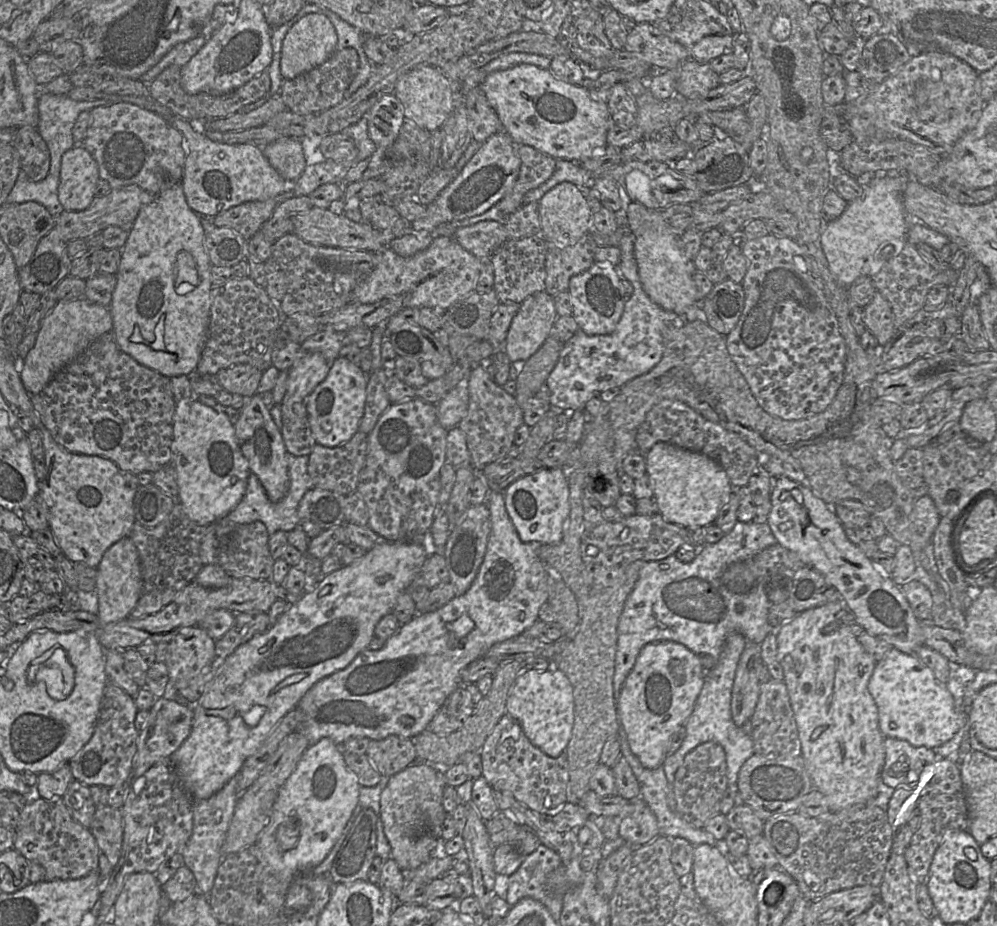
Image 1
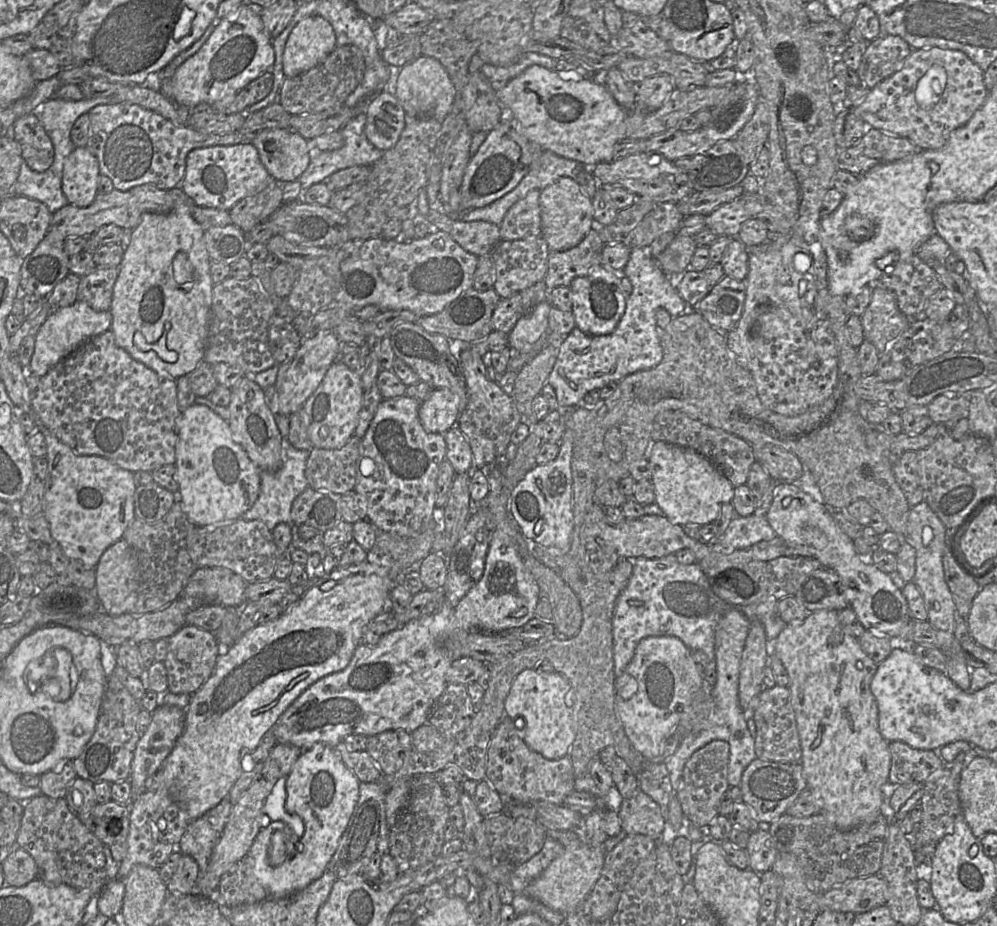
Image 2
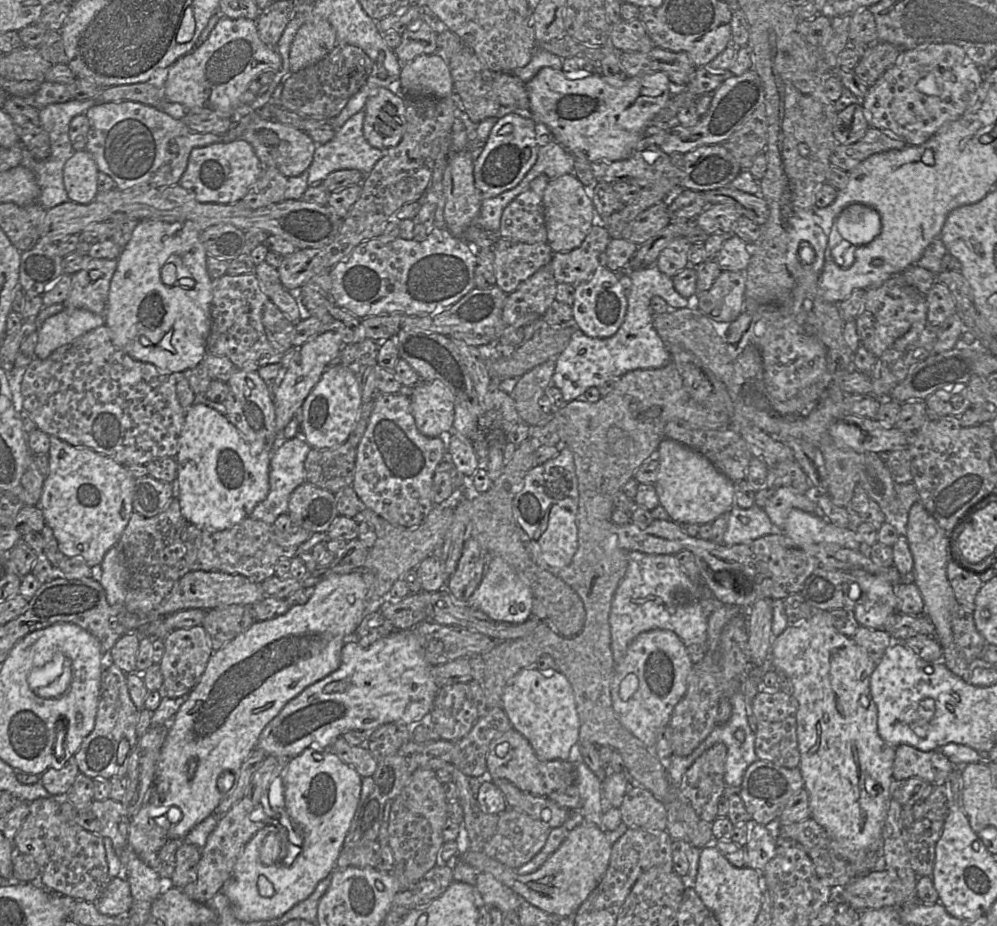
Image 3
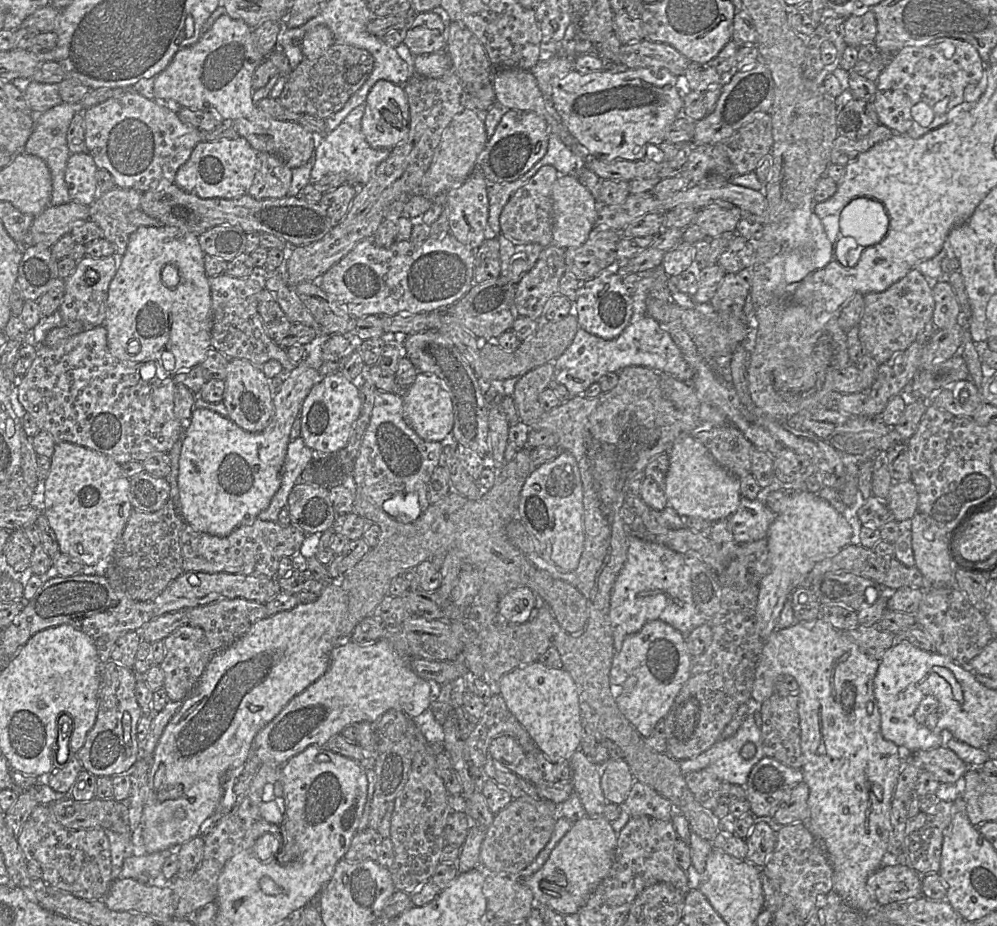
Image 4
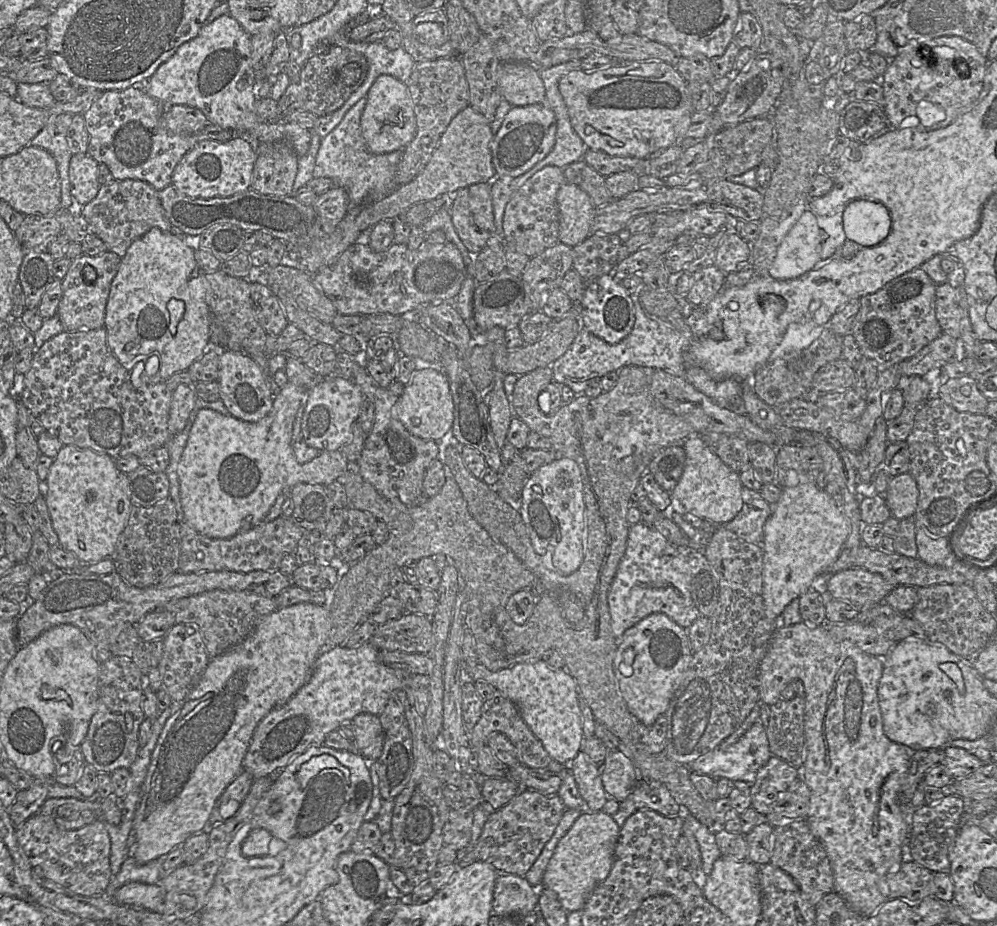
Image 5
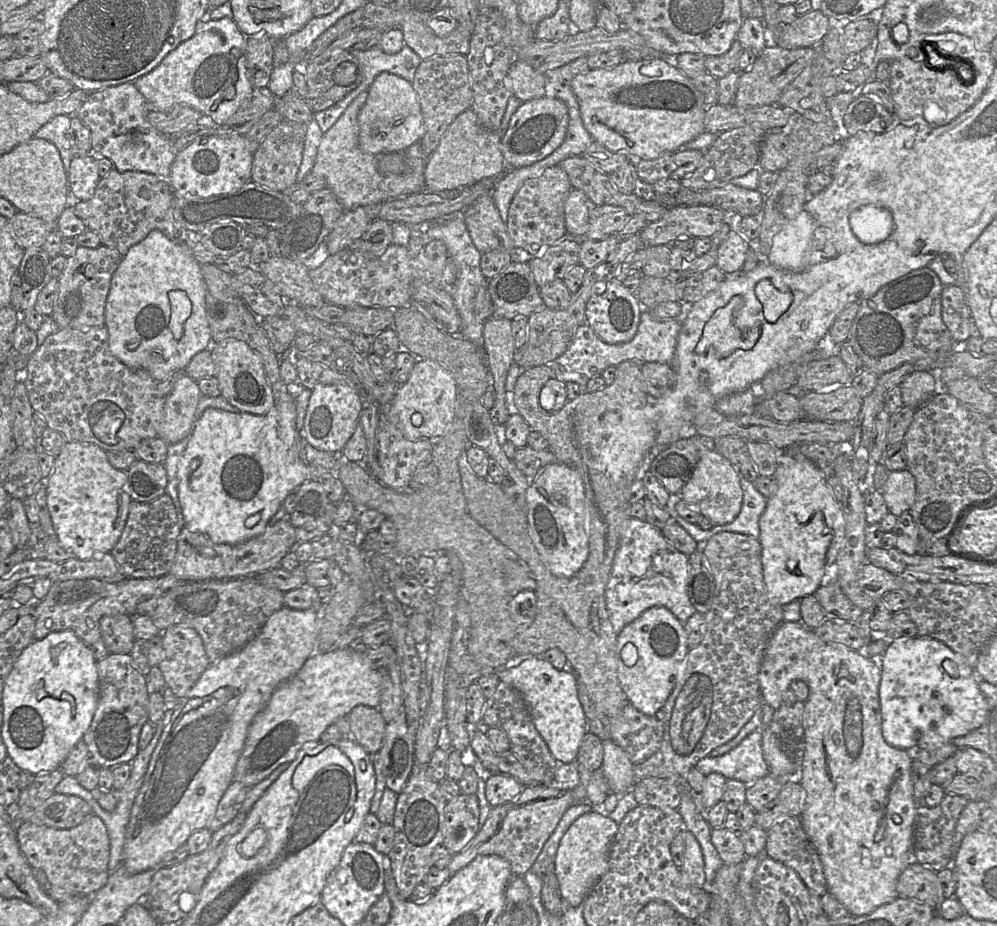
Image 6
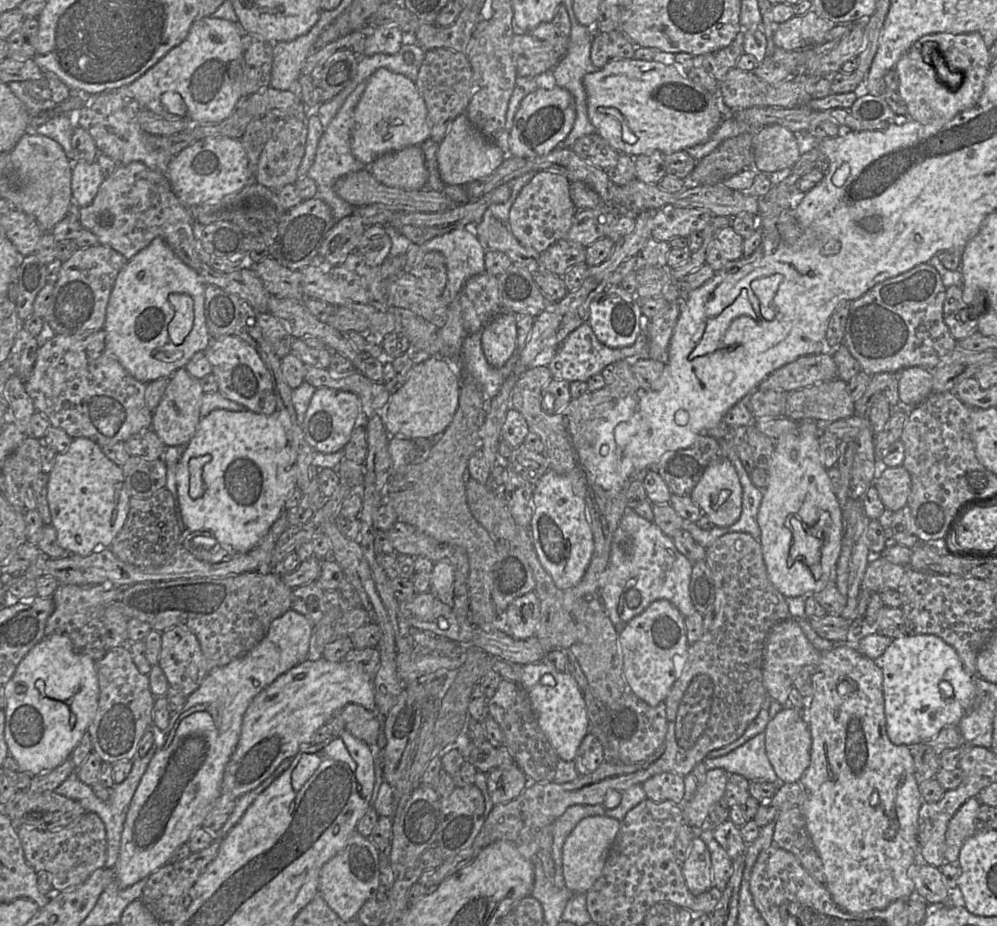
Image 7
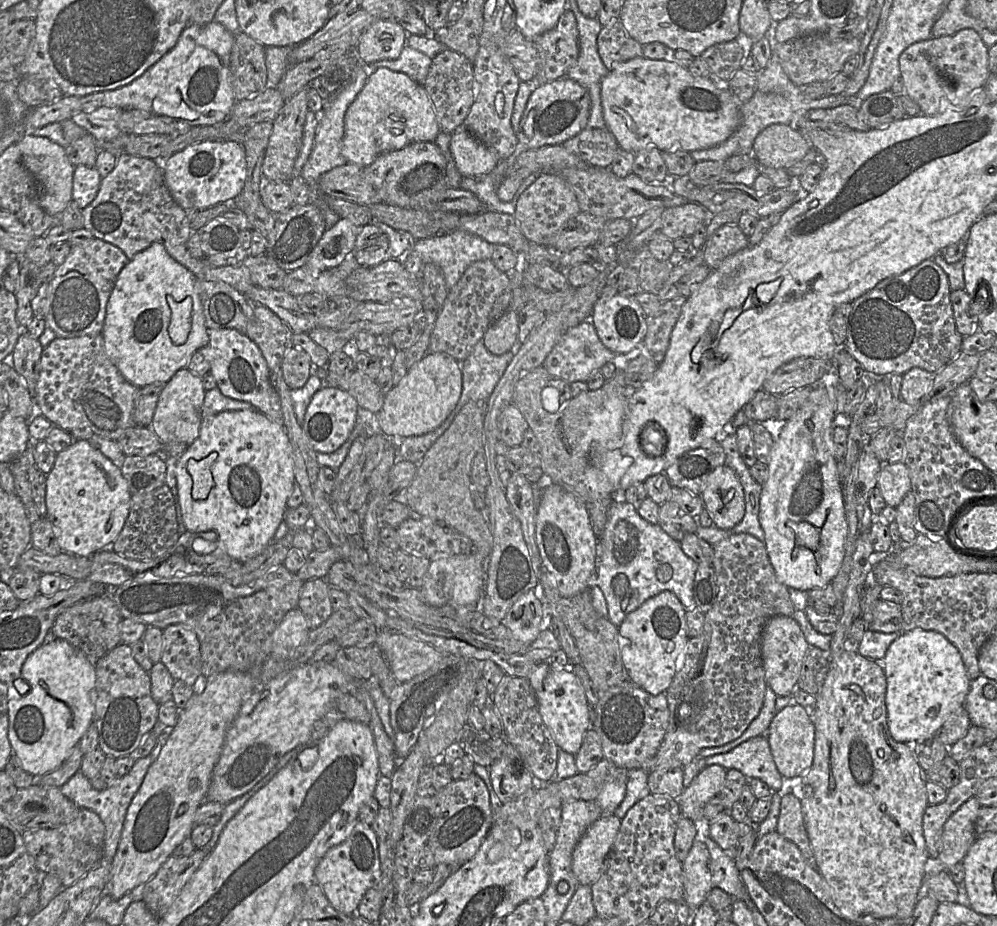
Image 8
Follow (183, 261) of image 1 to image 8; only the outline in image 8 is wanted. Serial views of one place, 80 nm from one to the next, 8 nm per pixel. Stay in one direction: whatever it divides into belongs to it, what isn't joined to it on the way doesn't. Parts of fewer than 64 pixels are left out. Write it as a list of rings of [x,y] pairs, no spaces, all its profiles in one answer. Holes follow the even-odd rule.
[[[153,242],[145,250],[136,253],[118,274],[106,306],[101,335],[107,356],[128,382],[137,388],[156,382],[167,383],[178,370],[187,368],[192,355],[209,342],[208,328],[205,325],[203,306],[197,292],[195,275],[174,260],[162,243]],[[168,295],[172,296],[176,302],[180,302],[186,297],[192,298],[191,330],[182,345],[175,345],[168,333],[171,319],[171,310],[166,301]]]

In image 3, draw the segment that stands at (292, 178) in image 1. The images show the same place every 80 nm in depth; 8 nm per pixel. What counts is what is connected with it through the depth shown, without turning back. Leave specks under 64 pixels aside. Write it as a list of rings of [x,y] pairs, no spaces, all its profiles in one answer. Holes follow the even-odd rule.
[[[263,119],[255,122],[243,133],[240,139],[246,140],[252,145],[262,166],[275,167],[287,178],[299,176],[310,167],[317,147],[307,132],[282,124],[274,119]]]

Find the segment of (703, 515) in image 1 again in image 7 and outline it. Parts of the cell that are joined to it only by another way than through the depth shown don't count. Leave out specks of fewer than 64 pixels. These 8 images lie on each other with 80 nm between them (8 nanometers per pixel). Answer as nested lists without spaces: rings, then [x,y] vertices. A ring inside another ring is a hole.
[[[723,456],[713,460],[690,497],[714,526],[737,522],[742,511],[742,486],[731,461]]]

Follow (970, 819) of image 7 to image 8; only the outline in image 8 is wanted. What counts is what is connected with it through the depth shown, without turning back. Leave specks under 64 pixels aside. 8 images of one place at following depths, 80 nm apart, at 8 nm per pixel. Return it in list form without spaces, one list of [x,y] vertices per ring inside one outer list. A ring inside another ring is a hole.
[[[976,797],[963,803],[946,821],[942,833],[942,846],[938,859],[949,869],[962,862],[977,838],[976,819],[981,804]]]

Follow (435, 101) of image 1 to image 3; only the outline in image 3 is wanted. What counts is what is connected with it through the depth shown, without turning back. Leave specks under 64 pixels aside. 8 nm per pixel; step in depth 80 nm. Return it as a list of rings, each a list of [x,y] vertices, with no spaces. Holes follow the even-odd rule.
[[[437,52],[422,54],[404,63],[399,82],[404,97],[446,98],[454,94],[449,64]]]

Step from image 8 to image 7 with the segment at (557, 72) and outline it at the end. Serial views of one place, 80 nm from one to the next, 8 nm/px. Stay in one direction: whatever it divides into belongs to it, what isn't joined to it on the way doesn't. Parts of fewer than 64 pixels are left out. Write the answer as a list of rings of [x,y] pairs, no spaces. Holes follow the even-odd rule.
[[[564,3],[558,7],[550,22],[539,24],[529,33],[537,40],[549,42],[562,58],[566,54],[571,33],[570,18]]]

